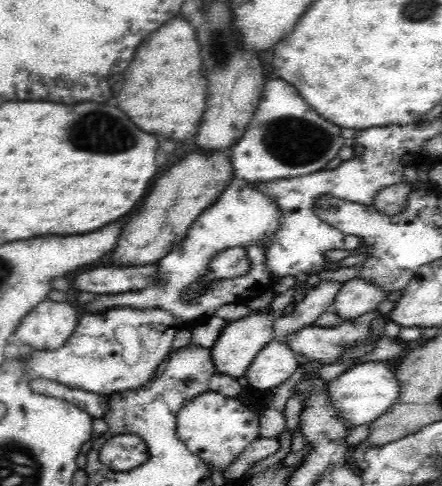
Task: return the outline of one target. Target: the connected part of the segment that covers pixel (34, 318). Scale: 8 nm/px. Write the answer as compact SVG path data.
M46 299L21 318L13 339L29 344L36 351L55 351L72 336L78 321L70 303Z

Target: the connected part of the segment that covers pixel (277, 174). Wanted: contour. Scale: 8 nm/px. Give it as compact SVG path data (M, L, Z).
M270 80L242 138L228 151L236 178L254 184L318 172L337 158L342 146L344 138L336 126L310 110L282 80Z

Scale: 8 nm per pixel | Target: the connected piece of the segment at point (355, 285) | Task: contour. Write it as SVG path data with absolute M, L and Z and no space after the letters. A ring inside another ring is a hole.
M356 277L340 287L334 297L331 312L349 321L375 310L386 298L390 298L388 292L384 292L375 283Z

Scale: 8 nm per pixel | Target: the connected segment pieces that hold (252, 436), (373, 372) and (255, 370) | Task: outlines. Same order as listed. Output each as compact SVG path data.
M206 392L184 403L176 415L177 436L200 460L223 470L260 435L259 415L242 402L216 392Z
M386 361L357 364L328 384L328 402L346 427L370 424L388 410L400 396L400 383Z
M272 339L256 354L250 367L247 369L246 378L249 390L256 392L270 392L286 382L299 368L298 356L283 341Z

